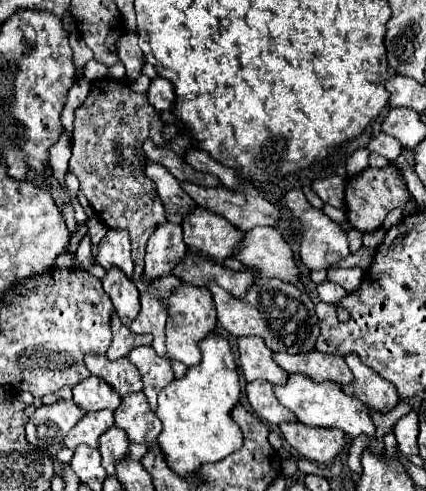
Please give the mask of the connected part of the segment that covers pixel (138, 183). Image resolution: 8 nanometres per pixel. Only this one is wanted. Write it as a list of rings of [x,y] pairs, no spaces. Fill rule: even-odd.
[[[103,77],[111,81],[93,81],[91,91],[85,103],[75,111],[73,137],[71,137],[71,159],[69,173],[79,179],[79,189],[87,197],[89,205],[108,228],[123,227],[131,237],[131,253],[133,253],[133,283],[141,293],[141,311],[129,325],[133,333],[151,333],[155,339],[151,347],[157,355],[165,355],[165,323],[167,323],[167,299],[179,287],[177,277],[163,277],[151,283],[143,281],[143,255],[145,243],[159,221],[163,217],[163,205],[159,197],[155,197],[155,187],[147,181],[143,173],[145,153],[141,149],[145,139],[153,139],[155,143],[163,143],[161,129],[163,121],[155,109],[151,109],[145,95],[129,89],[127,83],[113,81],[113,77]]]

